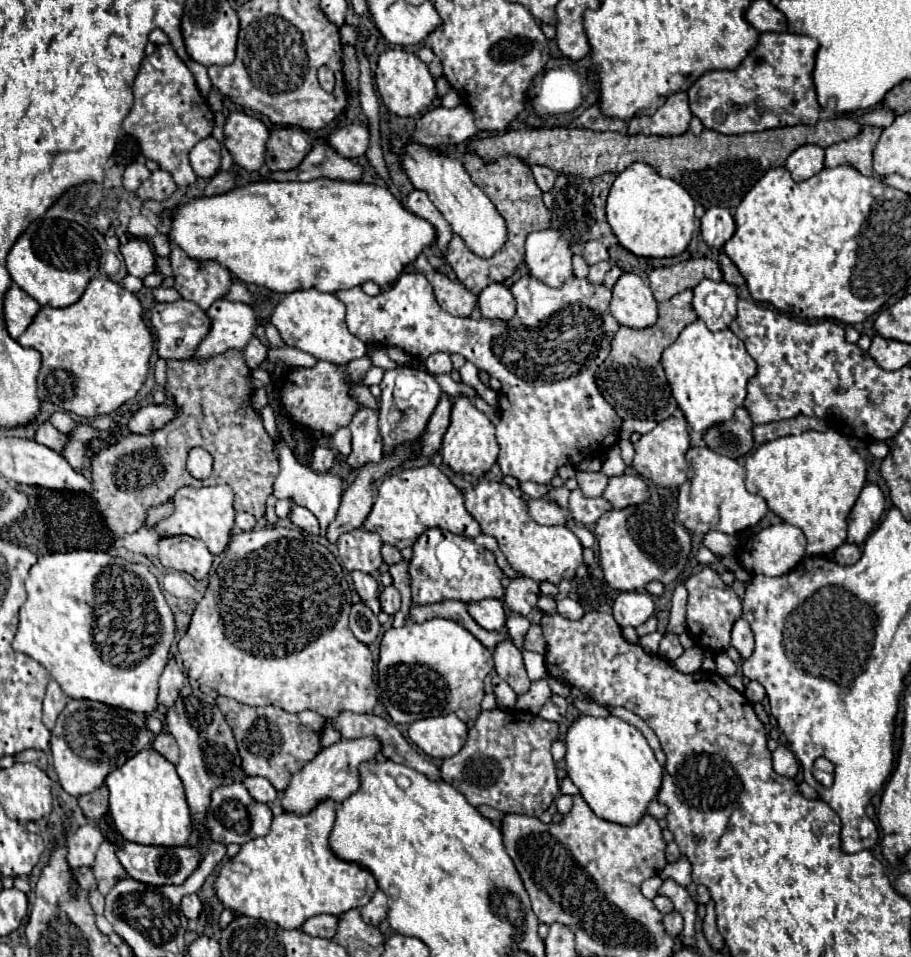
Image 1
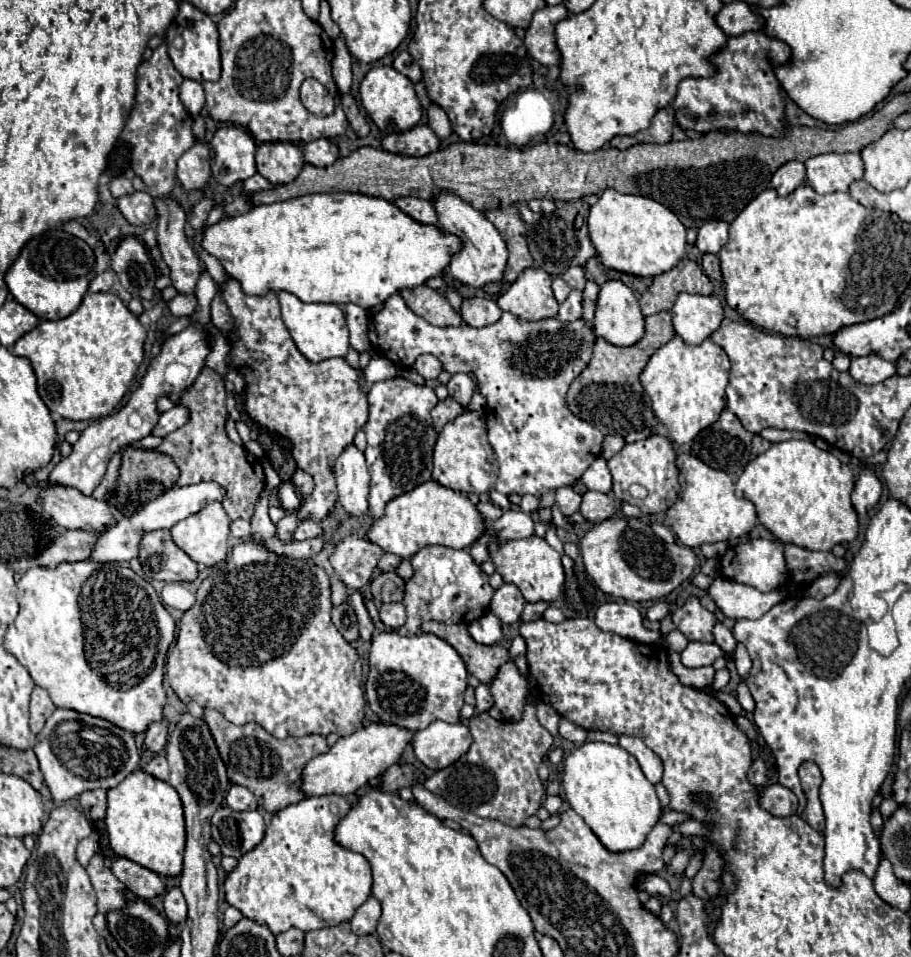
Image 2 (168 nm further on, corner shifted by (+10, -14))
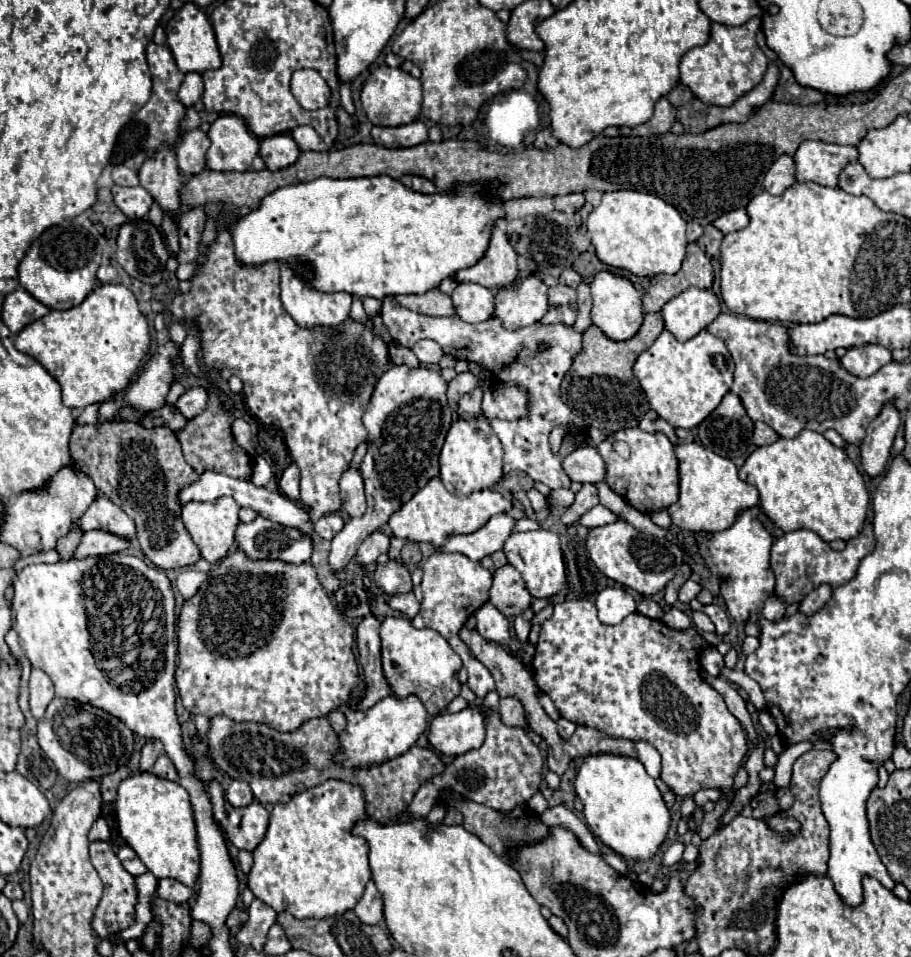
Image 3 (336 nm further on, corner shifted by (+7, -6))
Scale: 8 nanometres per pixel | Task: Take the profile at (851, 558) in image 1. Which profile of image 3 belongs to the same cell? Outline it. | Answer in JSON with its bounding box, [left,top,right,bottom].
[800,583,832,615]

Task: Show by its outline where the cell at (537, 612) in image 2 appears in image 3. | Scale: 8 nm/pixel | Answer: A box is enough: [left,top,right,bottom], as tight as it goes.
[514,607,534,641]

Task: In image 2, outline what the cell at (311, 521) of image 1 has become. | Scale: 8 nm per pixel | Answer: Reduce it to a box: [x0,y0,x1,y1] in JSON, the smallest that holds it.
[293,521,323,541]

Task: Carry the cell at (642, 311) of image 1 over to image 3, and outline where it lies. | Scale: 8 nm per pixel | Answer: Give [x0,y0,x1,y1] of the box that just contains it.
[590,271,644,341]

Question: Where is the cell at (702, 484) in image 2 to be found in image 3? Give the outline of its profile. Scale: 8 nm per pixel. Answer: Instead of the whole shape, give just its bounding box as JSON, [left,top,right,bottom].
[668,443,758,533]

